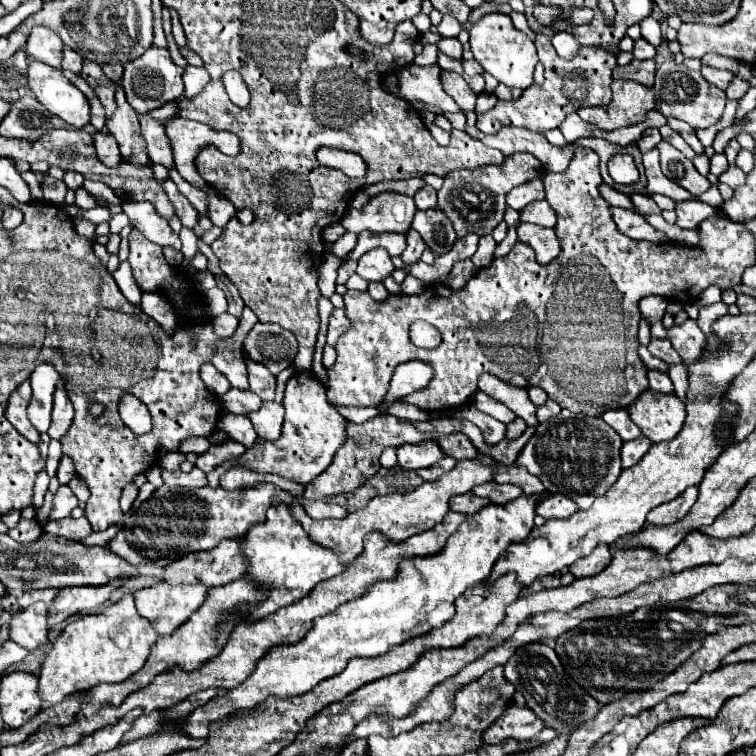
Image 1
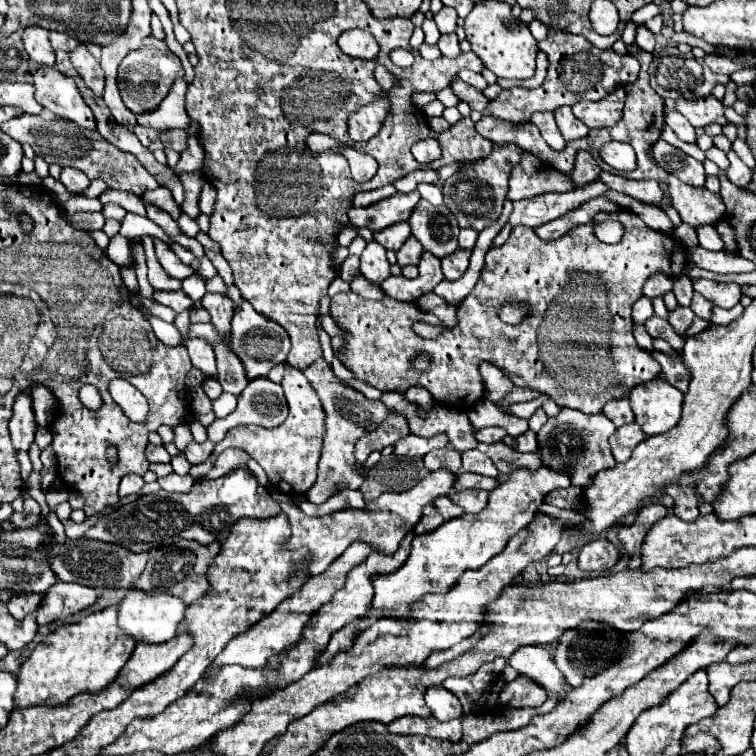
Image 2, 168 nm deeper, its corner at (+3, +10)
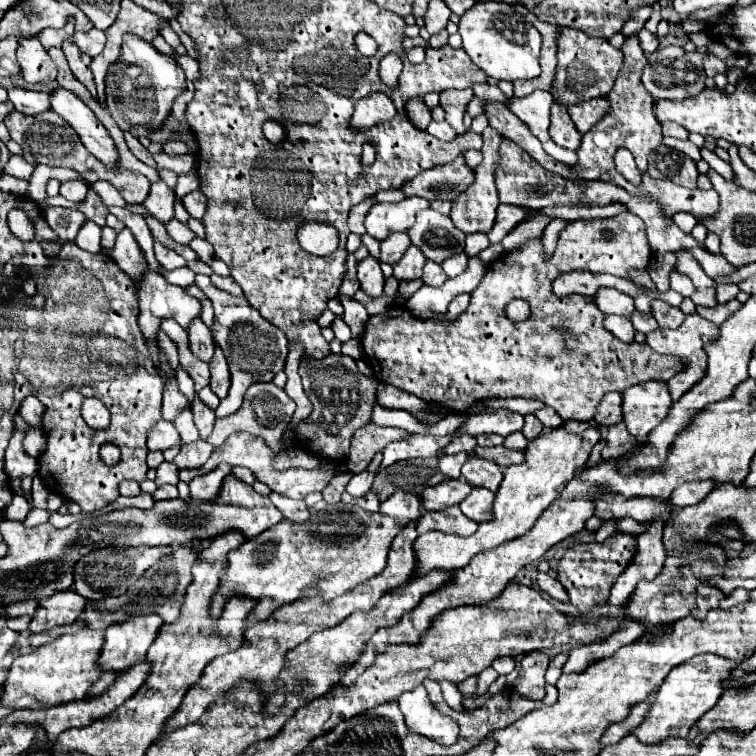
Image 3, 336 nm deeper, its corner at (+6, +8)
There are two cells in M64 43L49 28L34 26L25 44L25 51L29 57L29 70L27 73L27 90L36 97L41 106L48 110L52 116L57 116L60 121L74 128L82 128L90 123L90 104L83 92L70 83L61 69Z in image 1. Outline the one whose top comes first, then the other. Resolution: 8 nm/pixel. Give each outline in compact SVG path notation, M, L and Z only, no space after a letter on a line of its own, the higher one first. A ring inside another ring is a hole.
M34 26L24 49L30 56L29 59L61 69L64 47L64 43L52 30L45 26Z
M29 59L27 90L52 116L74 128L90 123L90 104L83 92L70 83L62 69Z

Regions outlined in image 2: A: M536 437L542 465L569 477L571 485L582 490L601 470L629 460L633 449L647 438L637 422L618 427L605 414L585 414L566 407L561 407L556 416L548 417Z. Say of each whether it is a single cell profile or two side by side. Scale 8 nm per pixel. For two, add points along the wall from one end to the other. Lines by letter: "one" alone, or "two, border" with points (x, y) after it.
A: two, border (618, 427), (609, 439), (610, 452), (617, 462)

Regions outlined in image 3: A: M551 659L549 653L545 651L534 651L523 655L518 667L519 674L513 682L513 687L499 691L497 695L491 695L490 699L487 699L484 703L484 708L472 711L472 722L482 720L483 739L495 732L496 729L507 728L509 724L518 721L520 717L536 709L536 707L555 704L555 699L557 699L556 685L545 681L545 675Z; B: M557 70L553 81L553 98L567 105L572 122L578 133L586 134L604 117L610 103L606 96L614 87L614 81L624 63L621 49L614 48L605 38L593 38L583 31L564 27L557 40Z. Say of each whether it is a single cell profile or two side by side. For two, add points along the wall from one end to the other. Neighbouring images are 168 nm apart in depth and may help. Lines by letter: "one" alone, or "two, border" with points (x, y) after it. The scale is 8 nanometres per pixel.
A: two, border (546, 682), (543, 697), (539, 700), (526, 697), (512, 688)
B: two, border (605, 97), (593, 97), (567, 105)

